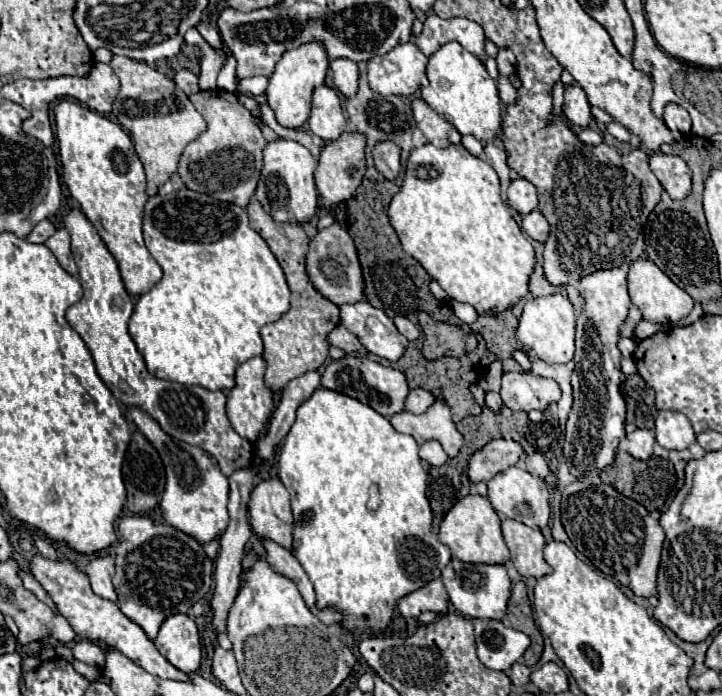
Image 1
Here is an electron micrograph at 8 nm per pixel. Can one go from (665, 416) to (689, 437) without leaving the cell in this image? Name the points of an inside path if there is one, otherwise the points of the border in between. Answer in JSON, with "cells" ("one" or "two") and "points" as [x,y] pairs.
{"cells":"one","points":[[672,423]]}

